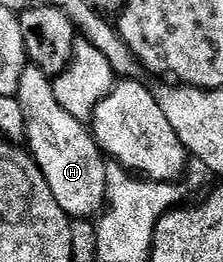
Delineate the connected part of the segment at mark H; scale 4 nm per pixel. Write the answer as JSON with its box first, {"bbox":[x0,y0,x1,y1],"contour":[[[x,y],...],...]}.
{"bbox":[18,66,109,218],"contour":[[[35,66],[25,67],[18,99],[26,121],[27,147],[36,159],[36,165],[43,170],[58,206],[62,206],[69,218],[99,217],[105,211],[108,199],[109,165],[104,164],[106,156],[100,151],[96,137],[86,127],[85,121],[64,109],[52,89],[52,80]]]}

